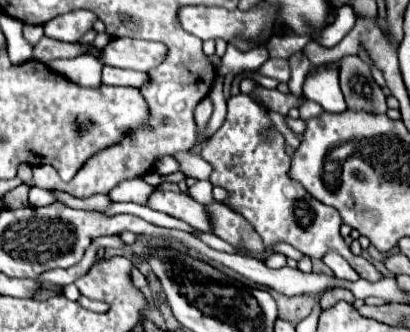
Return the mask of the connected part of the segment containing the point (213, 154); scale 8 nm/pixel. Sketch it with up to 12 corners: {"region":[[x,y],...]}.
{"region":[[250,95],[202,149],[212,185],[268,247],[334,249],[362,279],[340,213],[288,179],[284,137]]}

